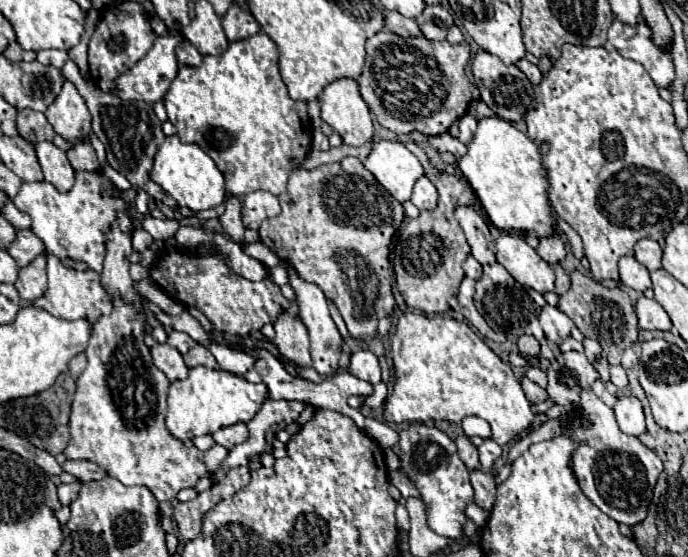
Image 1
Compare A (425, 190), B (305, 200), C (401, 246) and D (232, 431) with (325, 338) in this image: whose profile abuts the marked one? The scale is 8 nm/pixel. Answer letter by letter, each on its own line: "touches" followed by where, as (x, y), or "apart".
A: apart
B: touches (308, 280)
C: apart
D: apart

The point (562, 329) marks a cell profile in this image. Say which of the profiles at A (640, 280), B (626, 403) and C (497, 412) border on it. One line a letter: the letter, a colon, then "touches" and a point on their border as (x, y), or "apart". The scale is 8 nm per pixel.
A: apart
B: apart
C: apart

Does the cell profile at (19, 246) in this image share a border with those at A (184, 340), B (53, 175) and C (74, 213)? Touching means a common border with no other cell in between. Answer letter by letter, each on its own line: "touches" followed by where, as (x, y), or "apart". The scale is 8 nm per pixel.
A: apart
B: apart
C: touches (39, 239)

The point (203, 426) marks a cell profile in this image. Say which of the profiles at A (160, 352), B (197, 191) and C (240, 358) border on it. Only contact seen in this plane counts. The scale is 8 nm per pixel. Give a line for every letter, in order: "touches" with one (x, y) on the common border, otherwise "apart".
A: touches (183, 378)
B: apart
C: touches (231, 372)

